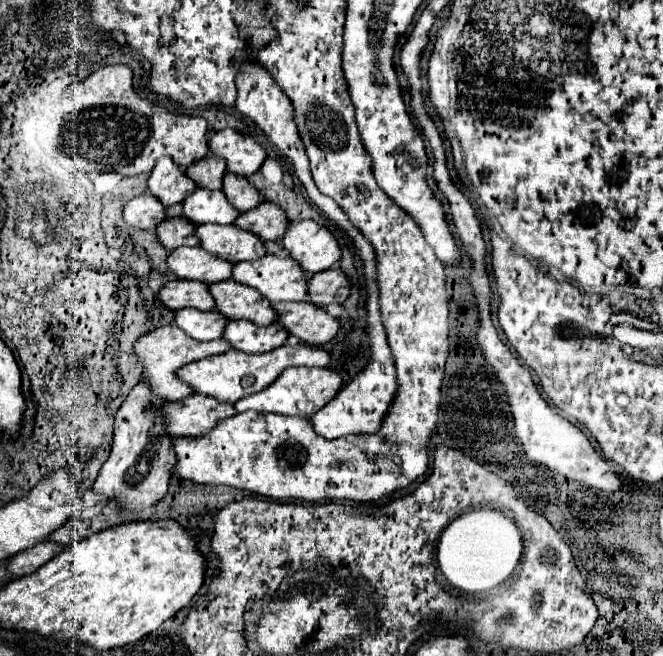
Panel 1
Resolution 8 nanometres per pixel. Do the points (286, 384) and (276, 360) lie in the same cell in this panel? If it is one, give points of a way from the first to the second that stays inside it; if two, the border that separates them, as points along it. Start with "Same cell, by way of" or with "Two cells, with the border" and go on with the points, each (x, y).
Two cells, with the border (234, 405), (241, 399), (256, 394), (256, 392), (264, 391), (288, 368), (327, 367)

